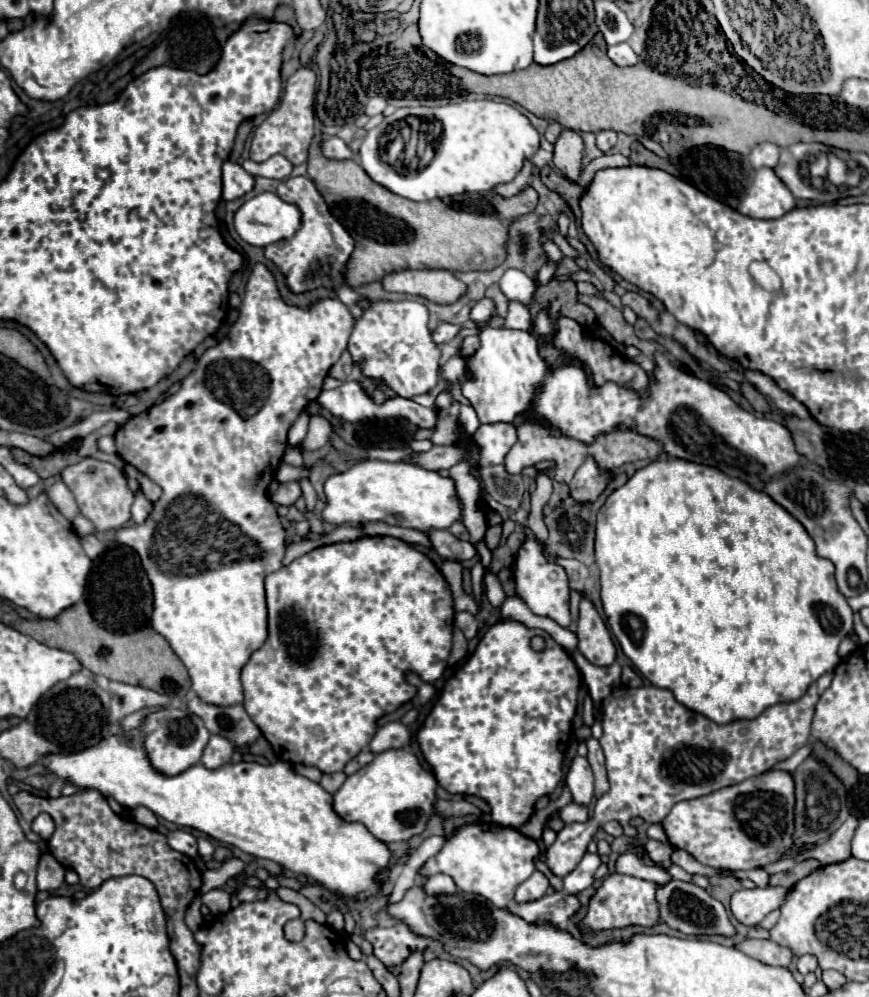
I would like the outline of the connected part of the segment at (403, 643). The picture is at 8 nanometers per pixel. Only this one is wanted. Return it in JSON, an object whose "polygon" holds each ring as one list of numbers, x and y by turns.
{"polygon":[[360,537,356,541,332,543,294,559,290,565,284,565,282,569,266,575,266,603,268,603,268,639,258,651,252,653,246,667,242,669,244,709,248,711,250,719,260,727,262,735,272,745,278,759,288,761,292,765,296,763,314,765,322,773,342,771,352,757,356,757,364,747,368,747,370,739,378,729,376,721,382,715,396,711,400,705,408,703,416,695,416,687,412,687,404,679,406,671,414,671,420,675,422,681,434,683,436,679,442,677,446,669,452,647,452,627,456,613,450,585,424,553,416,551,414,547,396,537]]}

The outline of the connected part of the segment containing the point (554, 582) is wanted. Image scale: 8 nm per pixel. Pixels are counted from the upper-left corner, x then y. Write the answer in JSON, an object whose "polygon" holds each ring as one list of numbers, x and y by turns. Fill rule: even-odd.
{"polygon":[[530,535,524,545,518,551,516,563,514,563,514,581,516,581,516,595,530,607,530,611,534,615,542,615,542,617,550,617,554,619,558,625,562,627,570,627,570,607,568,607,568,579,566,573,560,565,550,563,544,553,542,553,542,545]]}

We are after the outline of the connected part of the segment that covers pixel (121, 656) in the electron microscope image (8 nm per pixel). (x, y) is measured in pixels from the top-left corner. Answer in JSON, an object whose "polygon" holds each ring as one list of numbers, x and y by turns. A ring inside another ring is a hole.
{"polygon":[[84,601,68,607,60,613,60,623,56,619,36,619,16,623,16,629,34,637,36,641,68,651,76,655,76,659,94,675,108,677,110,681,122,681,132,685,142,685,146,689,166,693,170,697,184,697,190,691,190,677,182,661,176,657,168,641,148,629,138,629,134,633,116,635,102,629,90,615,90,609]]}

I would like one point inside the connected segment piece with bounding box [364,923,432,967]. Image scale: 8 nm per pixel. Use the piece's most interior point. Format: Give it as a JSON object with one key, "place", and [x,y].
{"place":[391,946]}

